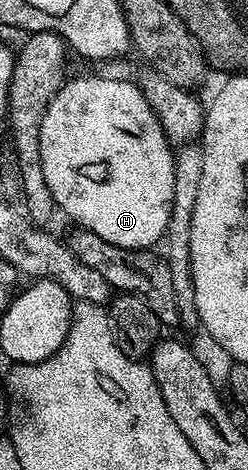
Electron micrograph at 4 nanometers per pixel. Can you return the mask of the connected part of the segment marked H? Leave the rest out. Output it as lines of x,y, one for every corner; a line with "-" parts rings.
113,76
66,79
41,119
39,154
43,178
47,180
54,205
60,211
62,208
78,229
95,234
116,248
149,250
157,245
167,226
175,194
175,152
138,85
136,88
131,81
116,80

